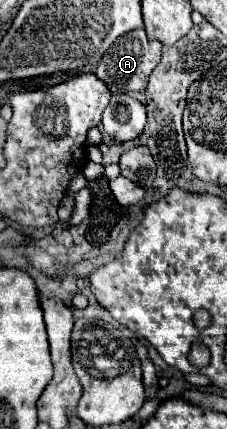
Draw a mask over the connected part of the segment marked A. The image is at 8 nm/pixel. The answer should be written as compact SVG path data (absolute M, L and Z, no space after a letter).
M137 28L129 34L123 34L121 38L117 38L117 42L113 42L113 46L103 54L99 68L97 68L97 78L103 80L109 90L113 94L119 92L141 92L147 88L149 76L153 72L153 68L159 64L161 60L161 42L151 42L145 34L143 28Z

